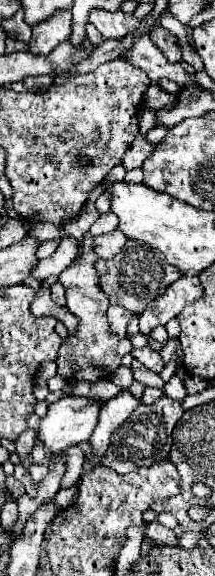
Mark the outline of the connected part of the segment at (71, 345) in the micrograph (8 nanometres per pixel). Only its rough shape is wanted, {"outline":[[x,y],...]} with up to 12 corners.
{"outline":[[93,235],[59,275],[79,319],[57,353],[69,383],[111,377],[131,341],[107,321]]}

